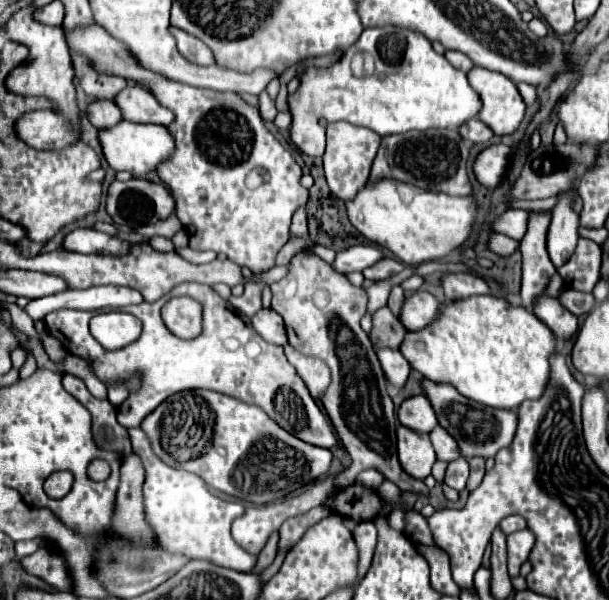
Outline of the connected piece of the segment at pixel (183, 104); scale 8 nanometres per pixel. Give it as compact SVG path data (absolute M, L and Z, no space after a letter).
M97 24L85 30L65 32L65 38L71 48L87 54L99 72L117 74L121 78L147 86L165 108L175 112L175 122L169 126L169 130L175 138L177 150L171 160L163 162L157 168L157 174L175 198L177 218L189 234L189 248L221 252L231 262L247 266L253 274L273 268L277 252L289 240L293 212L307 202L307 188L301 184L301 166L295 162L293 154L283 148L281 142L265 128L259 110L249 106L233 92L195 88L163 78L163 74L157 74L153 70L145 70L123 42L117 42L117 38L113 38L105 28Z

